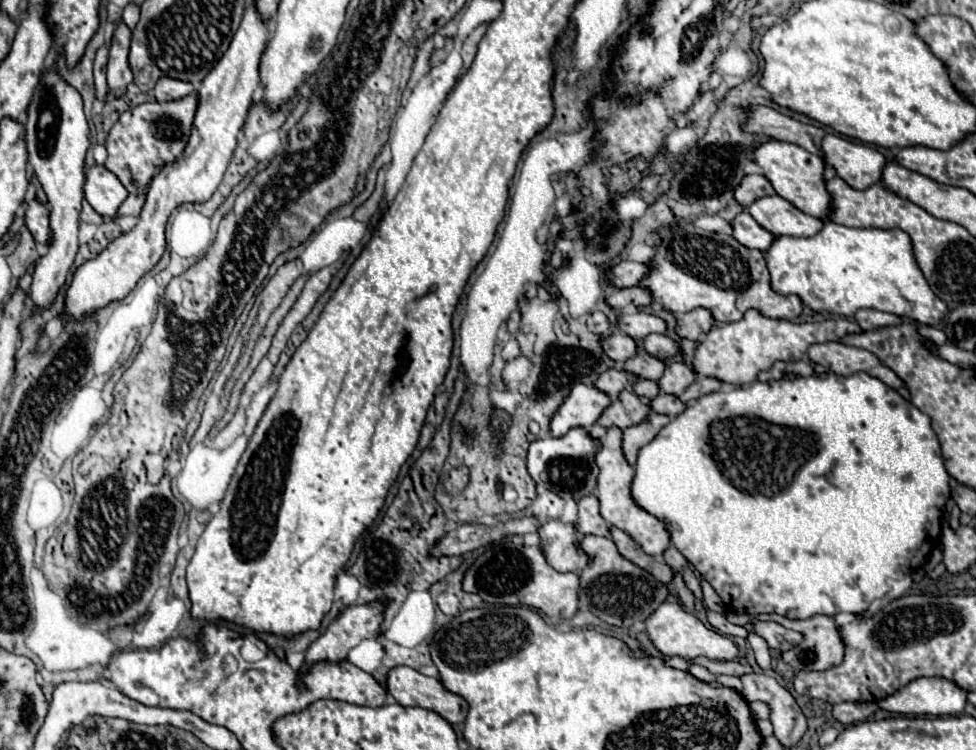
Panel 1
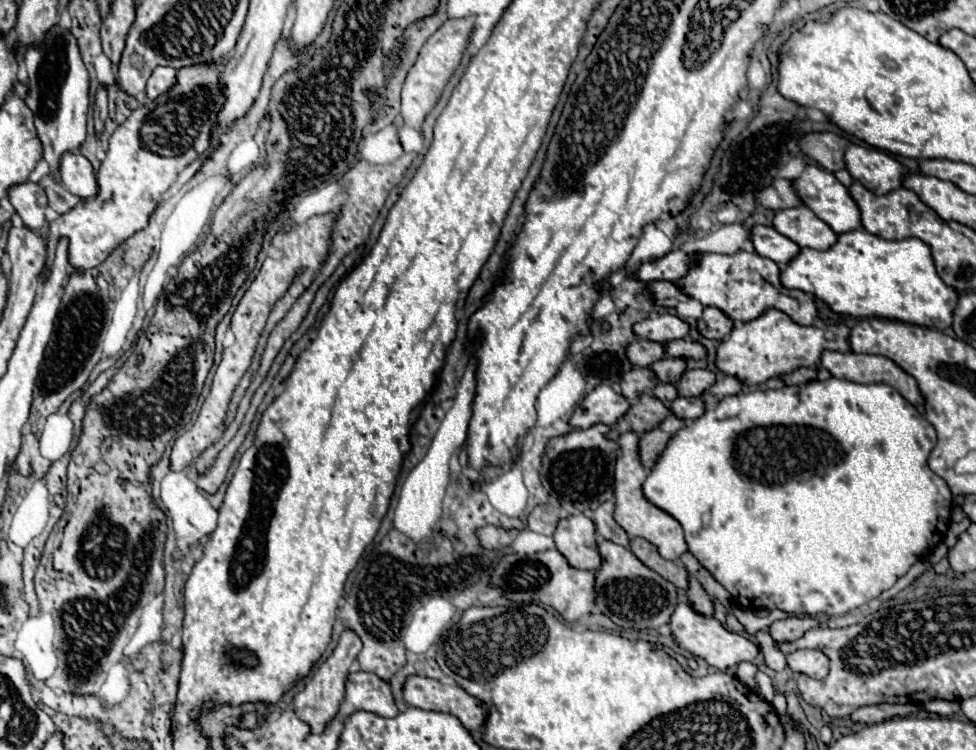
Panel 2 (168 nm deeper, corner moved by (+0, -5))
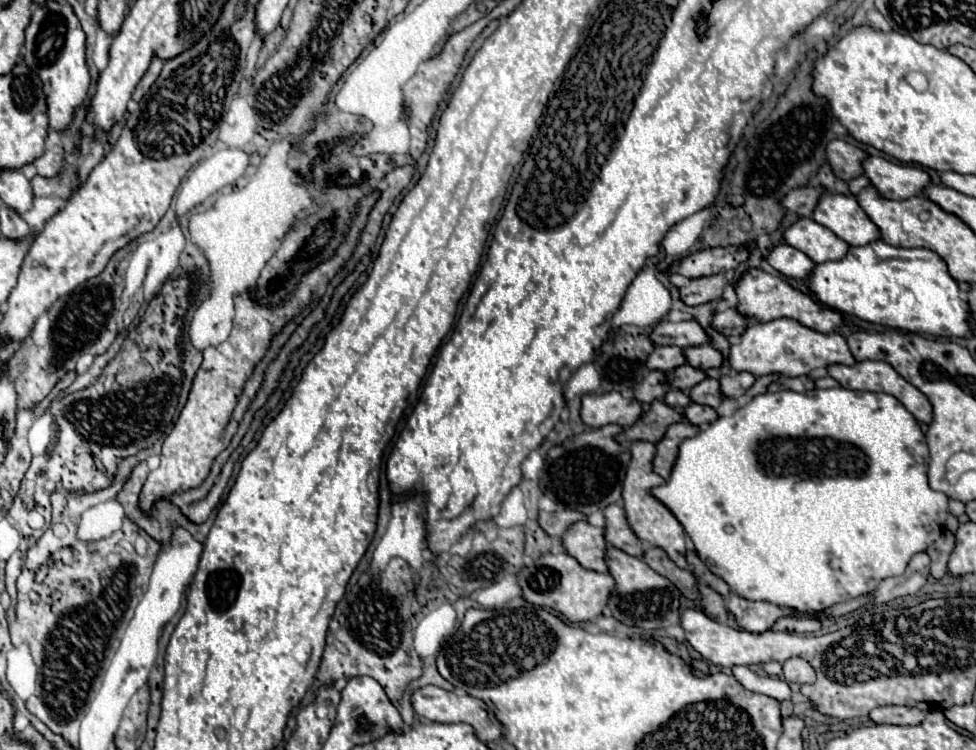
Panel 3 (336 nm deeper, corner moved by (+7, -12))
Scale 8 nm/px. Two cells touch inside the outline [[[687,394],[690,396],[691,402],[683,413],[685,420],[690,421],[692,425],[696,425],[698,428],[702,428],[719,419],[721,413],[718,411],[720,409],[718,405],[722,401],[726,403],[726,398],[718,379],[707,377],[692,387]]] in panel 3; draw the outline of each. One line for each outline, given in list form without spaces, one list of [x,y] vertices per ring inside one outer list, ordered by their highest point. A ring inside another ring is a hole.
[[[707,377],[704,381],[700,381],[687,394],[690,396],[691,402],[699,403],[699,405],[708,405],[715,409],[720,409],[718,405],[722,401],[726,403],[725,395],[723,395],[723,391],[721,390],[721,382],[718,379],[711,379],[710,377]]]
[[[690,402],[690,405],[686,407],[683,414],[685,420],[690,421],[692,425],[696,425],[698,428],[705,427],[705,425],[709,425],[710,423],[715,423],[721,415],[718,409],[693,402]]]

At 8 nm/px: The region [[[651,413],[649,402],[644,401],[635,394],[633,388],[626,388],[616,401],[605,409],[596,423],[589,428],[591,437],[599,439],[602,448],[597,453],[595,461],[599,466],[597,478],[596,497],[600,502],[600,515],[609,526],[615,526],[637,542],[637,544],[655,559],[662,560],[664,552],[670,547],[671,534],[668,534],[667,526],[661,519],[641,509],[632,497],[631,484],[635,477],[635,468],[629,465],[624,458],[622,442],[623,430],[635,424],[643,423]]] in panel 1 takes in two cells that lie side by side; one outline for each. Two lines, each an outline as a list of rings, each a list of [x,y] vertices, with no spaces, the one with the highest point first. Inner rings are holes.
[[[626,388],[616,401],[605,409],[596,423],[589,428],[591,437],[602,439],[610,427],[617,426],[619,429],[627,429],[635,424],[643,423],[651,413],[649,402],[644,401],[635,394],[633,388]]]
[[[610,427],[607,434],[600,439],[602,448],[597,453],[595,461],[599,466],[597,478],[596,497],[600,502],[600,515],[609,526],[615,526],[637,542],[637,544],[655,559],[662,560],[664,552],[670,547],[671,534],[661,519],[641,509],[632,497],[631,484],[635,477],[635,468],[629,465],[624,458],[622,442],[623,430],[619,427]]]

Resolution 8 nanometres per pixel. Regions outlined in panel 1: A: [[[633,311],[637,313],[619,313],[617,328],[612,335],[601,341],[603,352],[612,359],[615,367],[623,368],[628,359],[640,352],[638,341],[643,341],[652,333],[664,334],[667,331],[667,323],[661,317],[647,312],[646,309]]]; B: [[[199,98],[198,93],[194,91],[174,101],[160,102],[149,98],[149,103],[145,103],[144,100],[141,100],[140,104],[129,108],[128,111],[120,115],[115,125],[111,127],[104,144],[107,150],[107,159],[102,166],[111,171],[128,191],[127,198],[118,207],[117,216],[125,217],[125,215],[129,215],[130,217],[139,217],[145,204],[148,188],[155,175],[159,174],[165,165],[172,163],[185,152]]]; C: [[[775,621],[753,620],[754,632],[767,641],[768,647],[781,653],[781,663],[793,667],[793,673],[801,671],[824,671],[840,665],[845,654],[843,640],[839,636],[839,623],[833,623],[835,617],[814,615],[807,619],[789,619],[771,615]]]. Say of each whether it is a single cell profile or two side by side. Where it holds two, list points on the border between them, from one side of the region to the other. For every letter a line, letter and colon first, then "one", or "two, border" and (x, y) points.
A: two, border (616, 328), (621, 329), (637, 342)
B: one
C: two, border (774, 621), (793, 628), (802, 635), (799, 642), (782, 654)

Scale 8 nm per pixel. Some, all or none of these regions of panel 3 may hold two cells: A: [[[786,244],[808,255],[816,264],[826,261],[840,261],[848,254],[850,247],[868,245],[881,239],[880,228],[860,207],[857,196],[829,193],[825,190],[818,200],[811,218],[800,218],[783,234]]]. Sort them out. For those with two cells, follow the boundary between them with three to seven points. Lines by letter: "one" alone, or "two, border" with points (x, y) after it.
A: two, border (812, 216), (818, 223), (829, 228), (851, 245)

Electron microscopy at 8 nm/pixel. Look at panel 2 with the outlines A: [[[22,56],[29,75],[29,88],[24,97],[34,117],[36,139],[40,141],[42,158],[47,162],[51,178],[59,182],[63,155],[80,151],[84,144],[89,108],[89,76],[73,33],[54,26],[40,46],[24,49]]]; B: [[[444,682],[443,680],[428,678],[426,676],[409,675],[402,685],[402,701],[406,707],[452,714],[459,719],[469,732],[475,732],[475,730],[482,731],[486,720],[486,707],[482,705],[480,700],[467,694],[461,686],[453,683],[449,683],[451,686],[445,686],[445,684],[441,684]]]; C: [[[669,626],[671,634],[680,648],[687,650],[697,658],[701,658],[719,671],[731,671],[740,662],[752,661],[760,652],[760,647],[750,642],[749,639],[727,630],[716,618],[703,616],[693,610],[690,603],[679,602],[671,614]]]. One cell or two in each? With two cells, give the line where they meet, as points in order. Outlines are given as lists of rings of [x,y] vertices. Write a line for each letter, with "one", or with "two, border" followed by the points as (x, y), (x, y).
A: one
B: one
C: one

